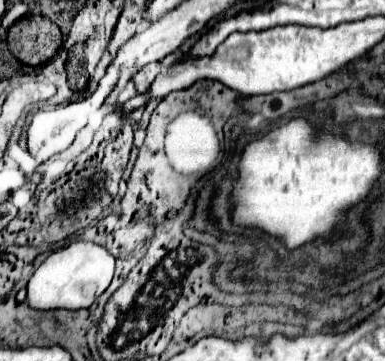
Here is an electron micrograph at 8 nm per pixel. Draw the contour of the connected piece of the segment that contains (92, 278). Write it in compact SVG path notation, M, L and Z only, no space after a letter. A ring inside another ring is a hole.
M75 242L67 248L55 250L47 260L35 270L27 284L27 302L37 310L79 310L89 308L111 284L115 270L115 258L101 246L93 242Z

